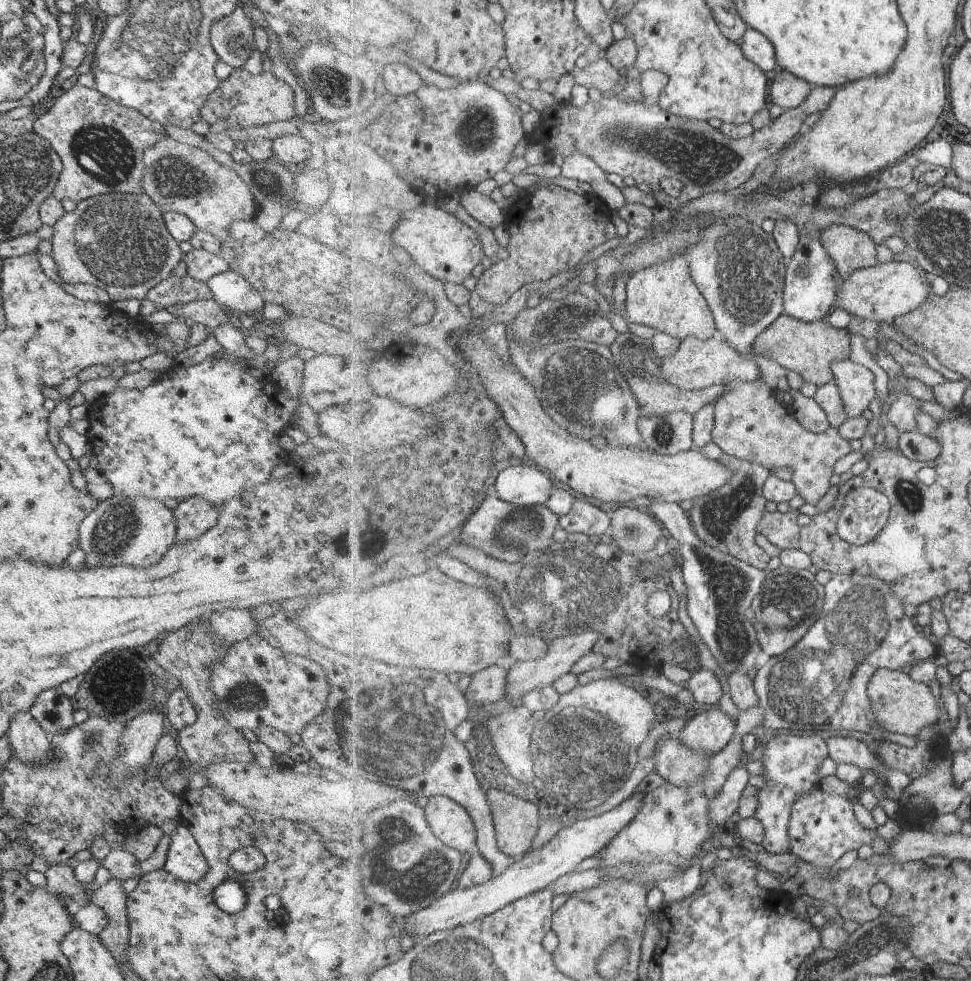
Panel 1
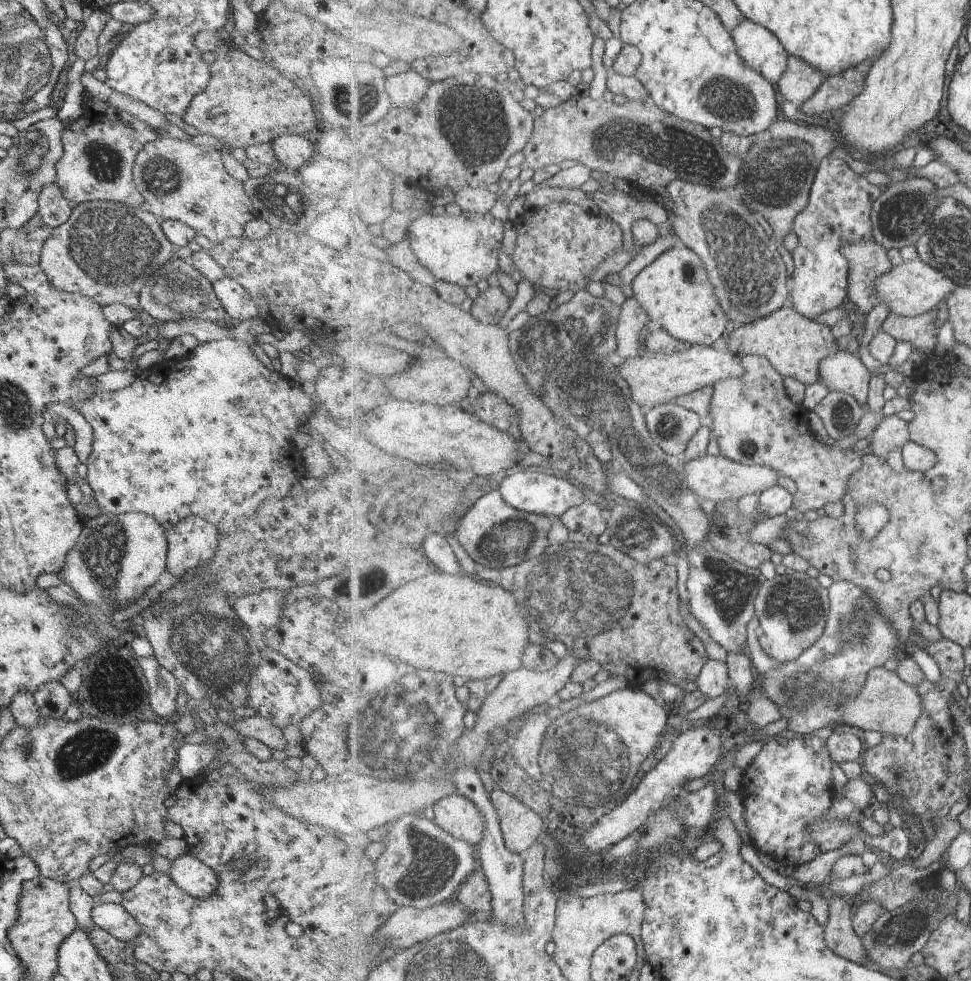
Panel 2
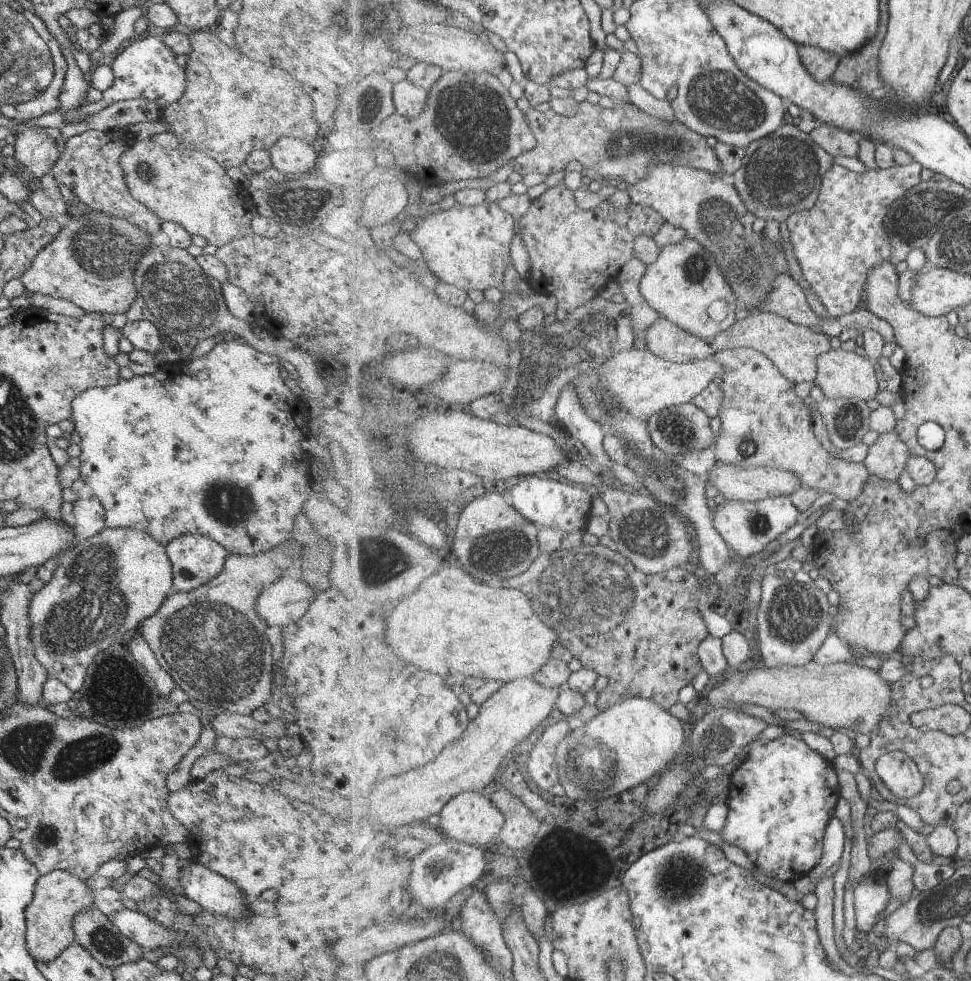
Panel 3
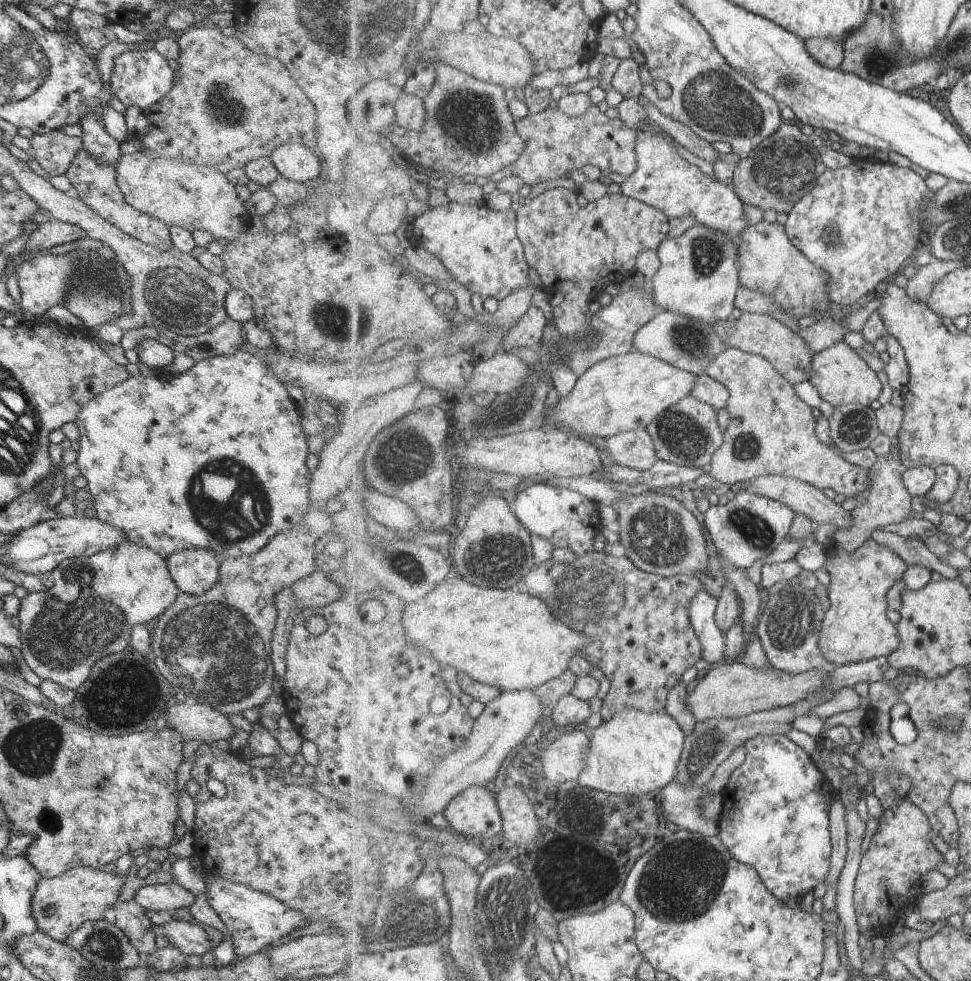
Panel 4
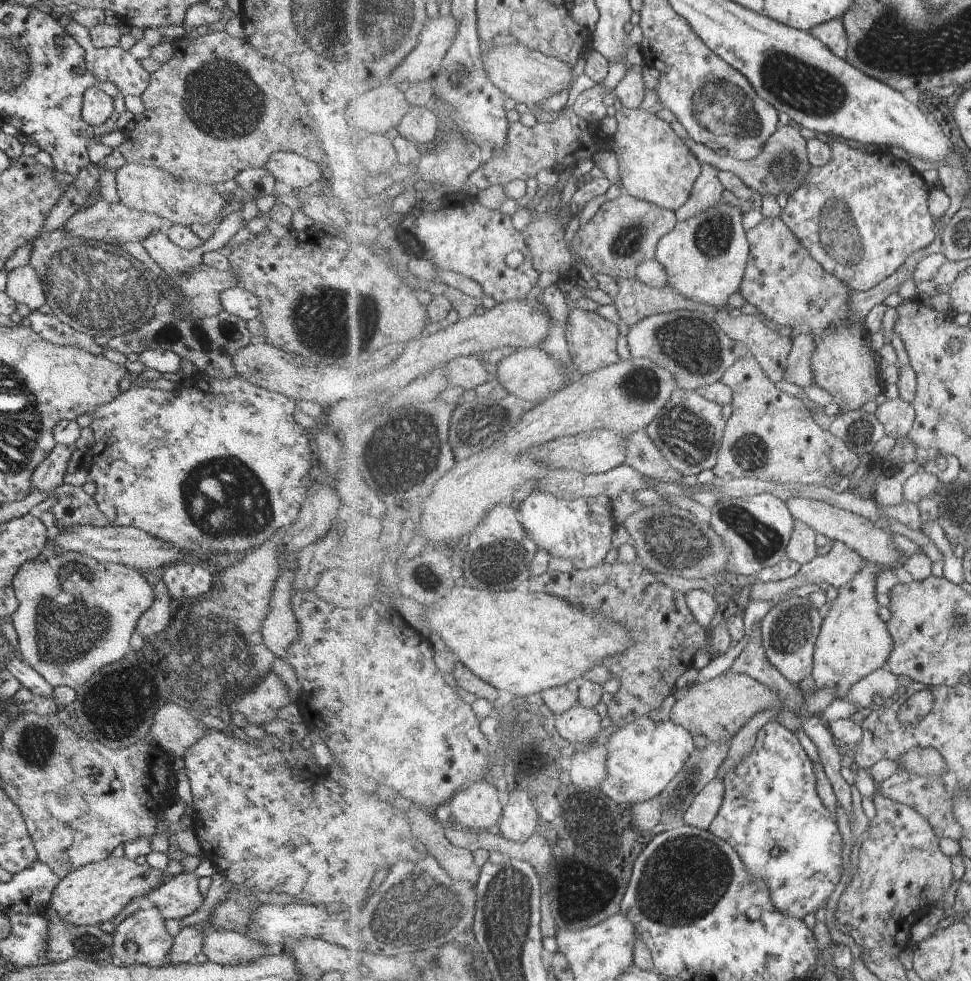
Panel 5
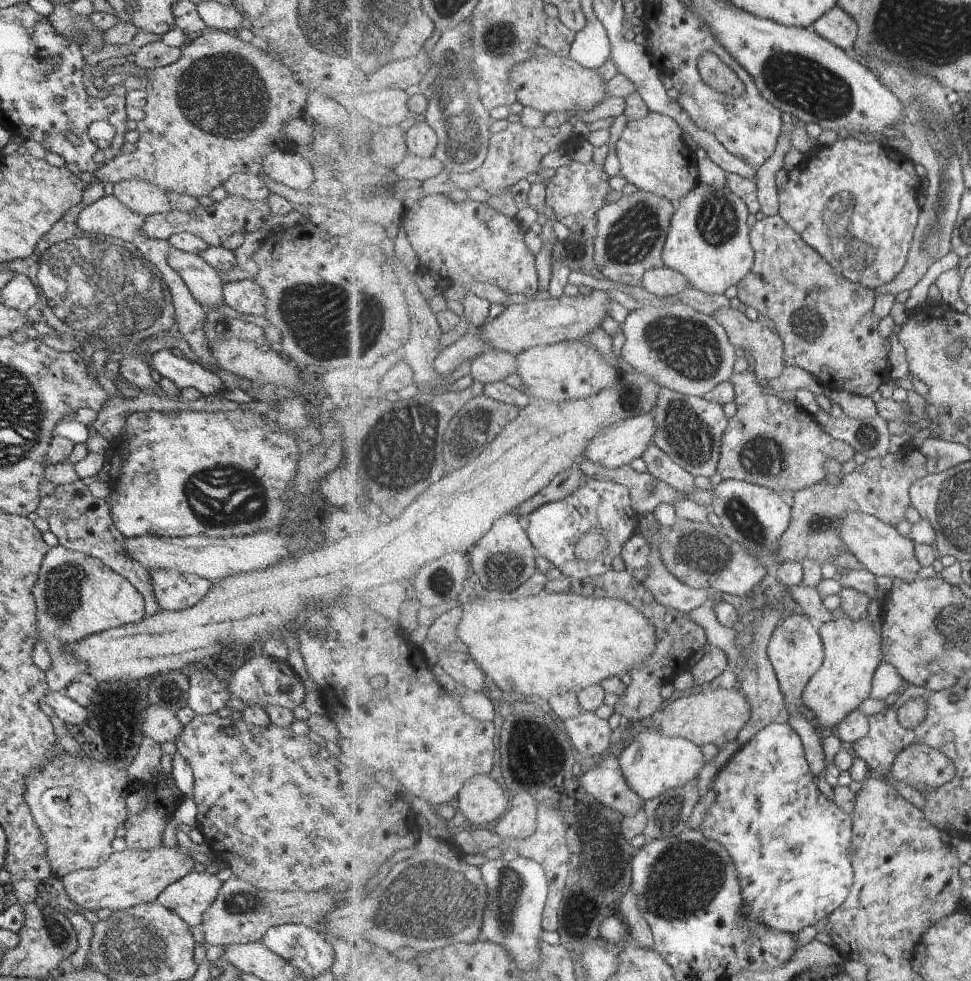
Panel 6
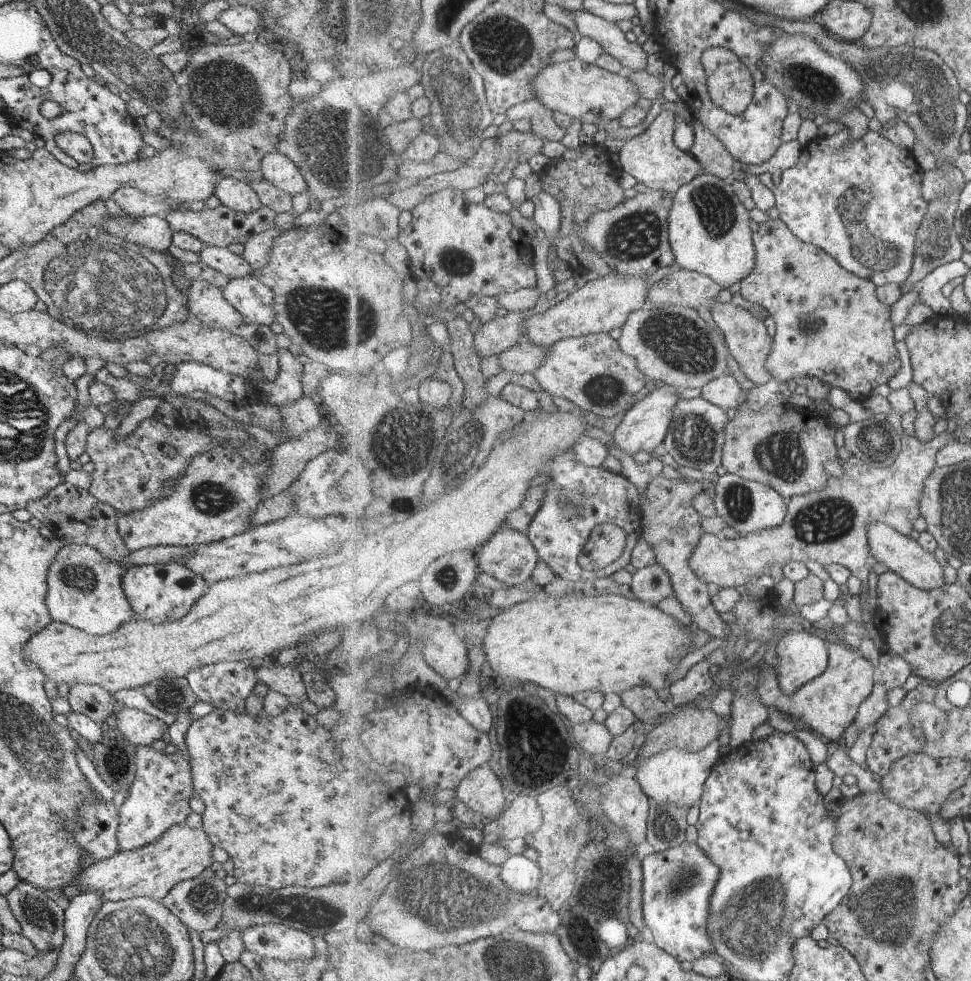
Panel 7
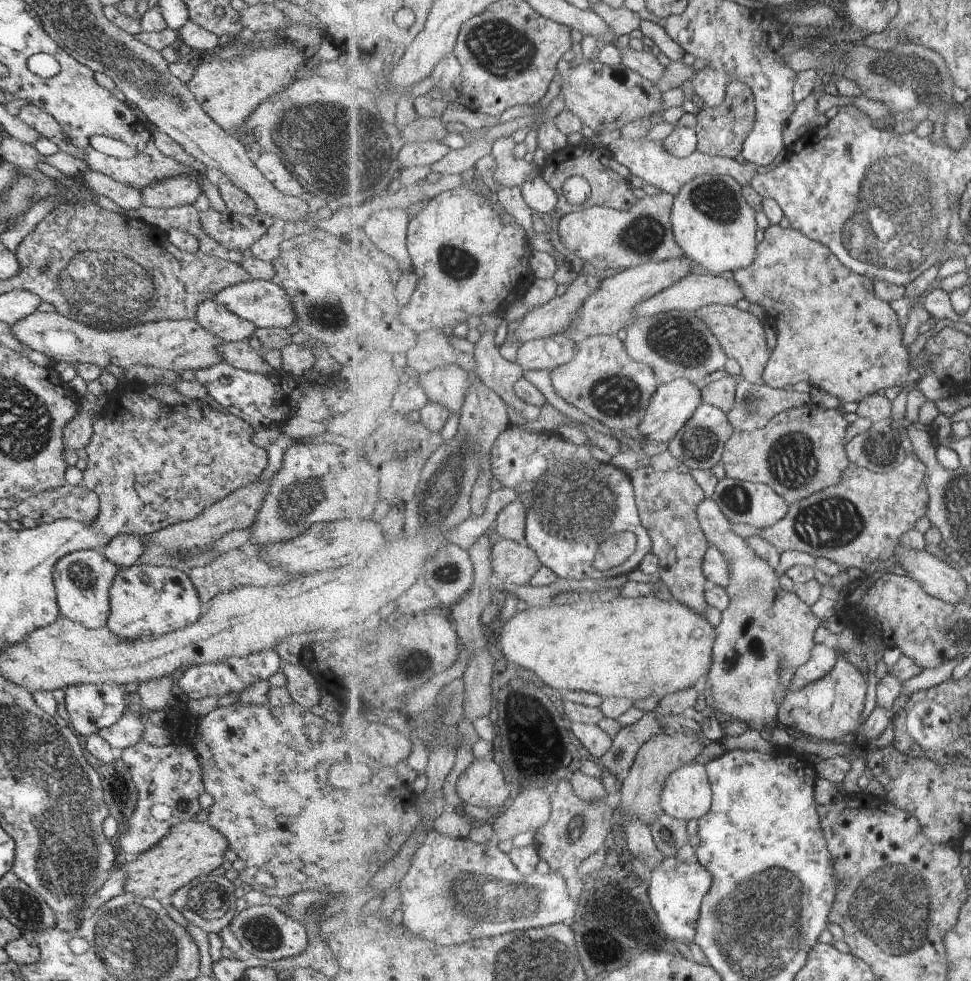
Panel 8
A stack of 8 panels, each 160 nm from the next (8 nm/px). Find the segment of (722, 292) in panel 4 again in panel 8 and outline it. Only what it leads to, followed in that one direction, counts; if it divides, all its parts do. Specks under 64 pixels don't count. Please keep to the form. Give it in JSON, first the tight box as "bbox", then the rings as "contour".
{"bbox":[672,175,757,276],"contour":[[[704,175],[690,181],[681,188],[676,196],[672,209],[672,226],[677,244],[683,248],[684,256],[695,262],[705,273],[720,276],[723,272],[732,272],[747,268],[756,262],[757,245],[757,212],[749,205],[742,193],[742,185],[728,175]]]}

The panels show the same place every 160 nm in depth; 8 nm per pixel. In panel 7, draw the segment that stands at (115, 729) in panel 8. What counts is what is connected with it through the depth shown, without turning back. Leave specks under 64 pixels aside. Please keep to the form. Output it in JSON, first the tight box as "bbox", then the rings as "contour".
{"bbox":[110,707,167,747],"contour":[[[123,707],[111,716],[110,726],[134,747],[160,744],[160,736],[167,726],[153,715]]]}

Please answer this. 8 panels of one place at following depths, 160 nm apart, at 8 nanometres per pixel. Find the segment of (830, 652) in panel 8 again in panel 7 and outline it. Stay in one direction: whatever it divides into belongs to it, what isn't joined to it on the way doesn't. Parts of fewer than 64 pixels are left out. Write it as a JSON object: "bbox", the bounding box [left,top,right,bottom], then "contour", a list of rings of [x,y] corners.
{"bbox":[778,627,830,696],"contour":[[[809,627],[800,632],[789,630],[778,645],[778,653],[779,685],[789,696],[820,677],[828,669],[830,661],[828,642]]]}

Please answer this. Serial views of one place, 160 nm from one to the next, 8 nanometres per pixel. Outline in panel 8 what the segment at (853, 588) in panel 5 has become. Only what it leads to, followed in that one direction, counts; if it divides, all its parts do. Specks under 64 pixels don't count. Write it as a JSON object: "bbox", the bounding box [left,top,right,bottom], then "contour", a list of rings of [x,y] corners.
{"bbox":[779,655,867,740],"contour":[[[843,655],[830,674],[805,686],[803,689],[790,689],[780,708],[779,726],[792,731],[802,732],[811,740],[841,740],[843,736],[858,734],[863,723],[867,696],[867,678]]]}

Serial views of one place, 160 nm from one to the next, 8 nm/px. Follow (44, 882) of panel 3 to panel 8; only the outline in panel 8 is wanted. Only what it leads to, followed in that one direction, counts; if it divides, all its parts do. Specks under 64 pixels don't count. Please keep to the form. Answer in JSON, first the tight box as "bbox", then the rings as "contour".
{"bbox":[116,819,227,901],"contour":[[[190,819],[175,824],[155,846],[139,852],[133,861],[117,860],[116,869],[125,872],[123,893],[129,892],[138,898],[150,897],[157,901],[170,897],[191,880],[206,876],[219,867],[227,849],[227,840],[206,822]]]}

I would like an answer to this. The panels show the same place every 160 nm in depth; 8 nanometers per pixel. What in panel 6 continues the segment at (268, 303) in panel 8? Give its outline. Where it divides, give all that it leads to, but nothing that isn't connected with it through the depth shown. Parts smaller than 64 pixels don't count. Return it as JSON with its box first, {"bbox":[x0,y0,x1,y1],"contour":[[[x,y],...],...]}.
{"bbox":[222,279,266,316],"contour":[[[243,279],[223,283],[222,299],[224,304],[239,314],[261,316],[266,309],[263,289],[254,280]]]}

